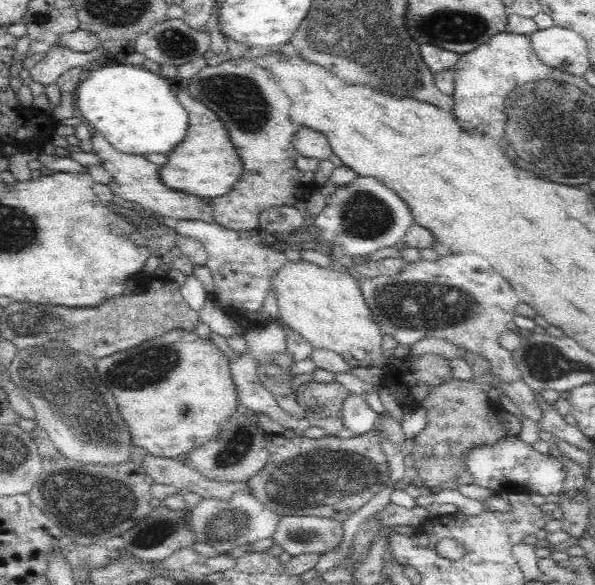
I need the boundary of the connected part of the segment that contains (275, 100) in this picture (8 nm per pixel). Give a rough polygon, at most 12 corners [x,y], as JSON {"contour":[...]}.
{"contour":[[236,58],[183,84],[223,121],[243,161],[207,199],[223,227],[317,188],[297,169],[289,97]]}

